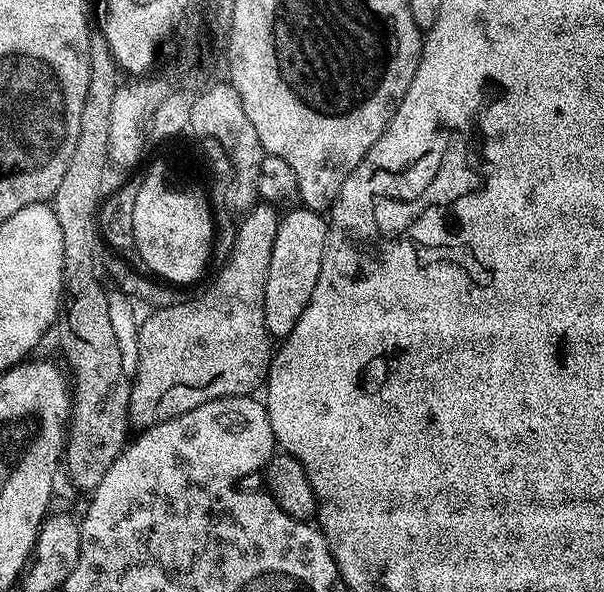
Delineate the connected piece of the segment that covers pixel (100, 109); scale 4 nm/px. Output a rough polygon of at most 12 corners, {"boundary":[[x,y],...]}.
{"boundary":[[92,41],[62,226],[62,457],[84,494],[129,443],[132,380],[96,277],[118,69]]}

